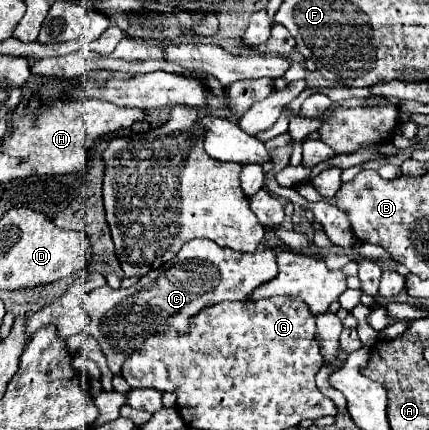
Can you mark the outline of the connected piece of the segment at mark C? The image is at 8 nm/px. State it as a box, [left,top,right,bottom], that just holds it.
[85,239,277,375]

